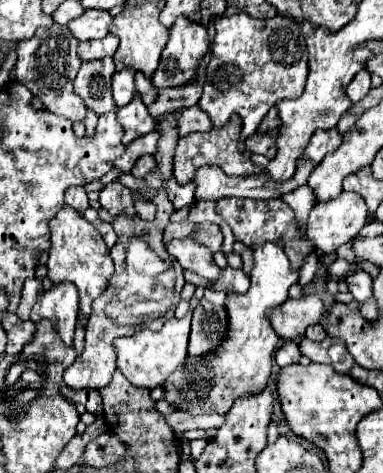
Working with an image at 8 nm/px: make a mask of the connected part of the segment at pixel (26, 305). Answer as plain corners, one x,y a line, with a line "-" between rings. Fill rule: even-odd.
32,278
32,280
26,280
24,282
24,288
22,288
22,298
20,298
20,306
16,310
16,314
22,318
22,320
28,320
30,318
30,310
32,306
36,304
40,292
42,292
42,282

